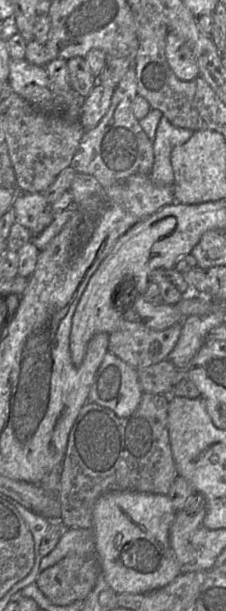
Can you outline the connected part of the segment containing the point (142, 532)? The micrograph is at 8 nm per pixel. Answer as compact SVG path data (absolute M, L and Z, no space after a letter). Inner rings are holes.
M112 491L102 495L93 509L96 565L117 594L141 594L160 589L182 574L170 545L169 530L176 515L167 495Z

